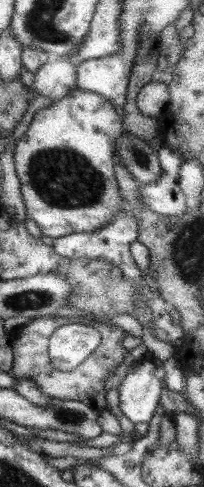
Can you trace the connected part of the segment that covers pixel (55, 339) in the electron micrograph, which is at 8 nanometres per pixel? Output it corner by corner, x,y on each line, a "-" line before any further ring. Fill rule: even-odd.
72,323
59,326
50,335
47,346
51,367
74,370
98,346
101,336
91,326

